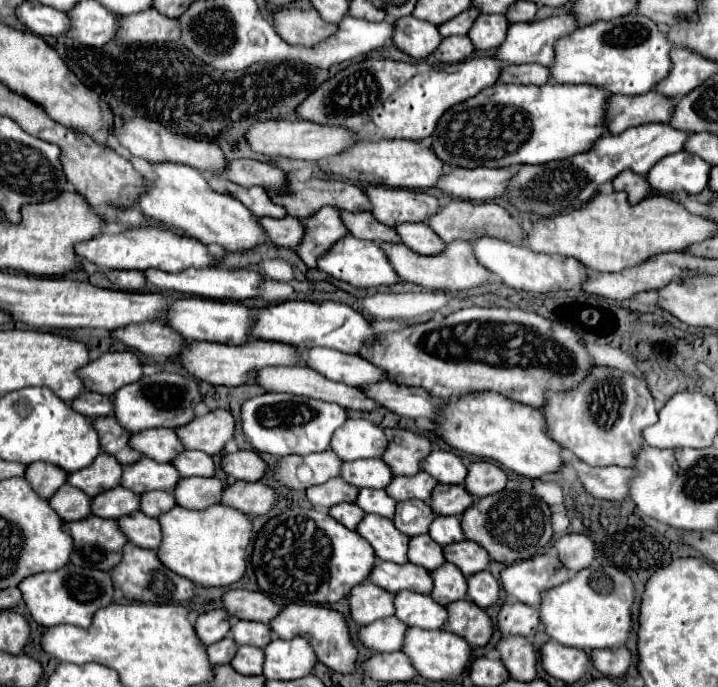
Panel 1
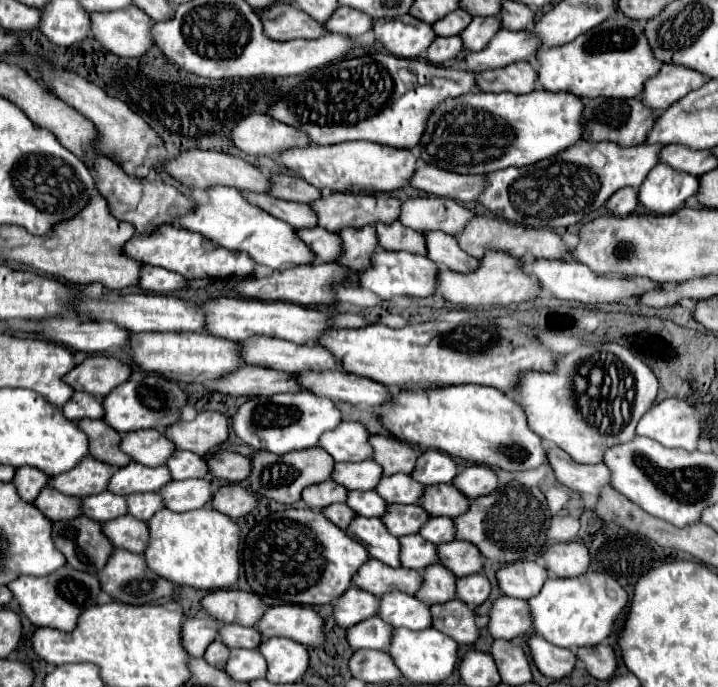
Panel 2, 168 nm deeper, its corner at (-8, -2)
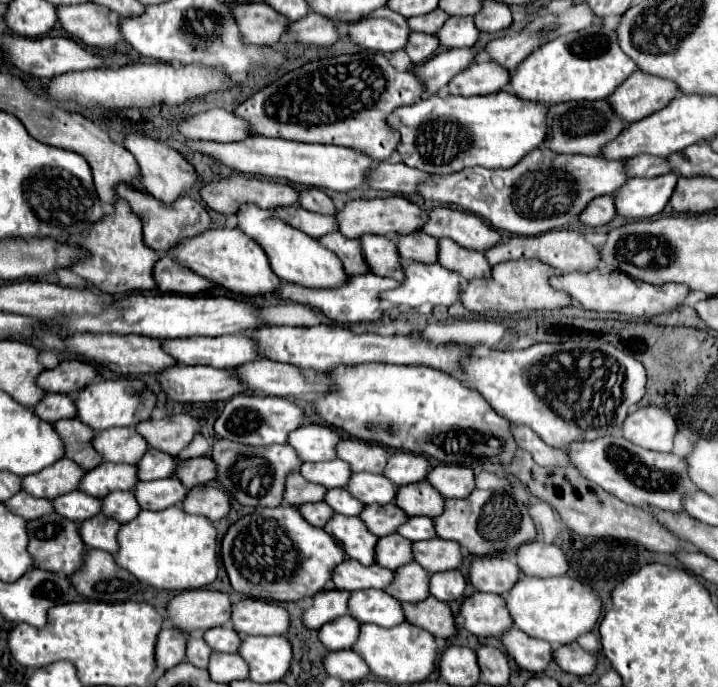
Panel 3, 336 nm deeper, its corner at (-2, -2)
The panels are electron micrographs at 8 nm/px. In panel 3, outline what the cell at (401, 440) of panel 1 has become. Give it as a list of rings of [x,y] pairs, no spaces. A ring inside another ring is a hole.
[[[342,439],[336,445],[336,455],[350,465],[352,471],[382,473],[388,461],[388,451],[376,443],[364,443],[358,439]]]

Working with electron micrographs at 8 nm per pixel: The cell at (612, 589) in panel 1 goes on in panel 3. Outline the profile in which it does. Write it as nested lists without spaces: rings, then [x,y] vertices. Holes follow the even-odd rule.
[[[566,575],[548,579],[520,577],[514,583],[514,587],[504,595],[504,599],[514,625],[524,633],[528,633],[530,637],[548,641],[552,647],[572,643],[582,633],[592,631],[594,623],[600,617],[600,605],[602,605],[596,591]]]

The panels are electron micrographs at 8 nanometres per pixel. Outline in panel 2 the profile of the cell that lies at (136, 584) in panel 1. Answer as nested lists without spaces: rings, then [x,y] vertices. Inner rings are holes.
[[[116,549],[114,555],[110,557],[110,563],[106,563],[106,567],[100,571],[98,579],[102,579],[102,589],[116,601],[122,603],[132,603],[132,605],[144,605],[144,603],[152,603],[156,599],[162,597],[170,597],[174,593],[174,583],[170,583],[168,579],[156,575],[148,565],[144,555],[126,551],[126,549]]]

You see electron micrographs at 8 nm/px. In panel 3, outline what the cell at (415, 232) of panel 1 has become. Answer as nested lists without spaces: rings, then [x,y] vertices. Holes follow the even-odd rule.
[[[440,239],[440,265],[458,271],[464,279],[486,279],[492,275],[492,267],[484,253],[468,251],[452,239]]]

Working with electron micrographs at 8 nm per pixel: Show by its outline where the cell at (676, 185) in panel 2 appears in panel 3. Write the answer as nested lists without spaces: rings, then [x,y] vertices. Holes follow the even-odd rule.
[[[674,173],[652,179],[628,179],[614,193],[616,215],[632,221],[650,219],[658,215],[666,207],[676,187],[676,181],[678,177]]]

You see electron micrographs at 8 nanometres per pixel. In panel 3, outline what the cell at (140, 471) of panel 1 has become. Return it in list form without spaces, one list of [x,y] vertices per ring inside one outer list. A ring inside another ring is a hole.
[[[100,463],[98,467],[84,473],[80,479],[80,491],[86,495],[102,499],[112,491],[132,491],[136,483],[136,467],[134,465],[118,465],[118,463]]]

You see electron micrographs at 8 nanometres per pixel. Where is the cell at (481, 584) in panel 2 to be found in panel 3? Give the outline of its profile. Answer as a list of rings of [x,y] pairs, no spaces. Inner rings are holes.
[[[440,571],[430,575],[428,591],[440,601],[456,601],[464,597],[466,579],[460,571]]]

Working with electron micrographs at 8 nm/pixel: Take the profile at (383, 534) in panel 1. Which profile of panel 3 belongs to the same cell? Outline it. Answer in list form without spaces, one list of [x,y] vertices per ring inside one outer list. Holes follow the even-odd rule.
[[[332,515],[332,519],[324,525],[324,531],[332,535],[350,559],[364,565],[374,563],[374,547],[378,539],[364,527],[364,523],[360,523],[360,517]]]

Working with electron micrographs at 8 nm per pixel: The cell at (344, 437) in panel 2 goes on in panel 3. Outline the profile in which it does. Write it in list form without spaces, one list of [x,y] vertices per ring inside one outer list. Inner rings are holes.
[[[302,425],[288,435],[288,445],[294,447],[302,461],[330,461],[336,457],[340,437],[328,425]]]

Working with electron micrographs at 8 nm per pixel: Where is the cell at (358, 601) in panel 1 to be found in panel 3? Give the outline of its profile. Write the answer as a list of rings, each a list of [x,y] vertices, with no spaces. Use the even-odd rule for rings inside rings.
[[[324,589],[312,597],[312,605],[304,609],[302,623],[308,629],[320,629],[324,623],[336,619],[338,615],[348,615],[348,591]]]

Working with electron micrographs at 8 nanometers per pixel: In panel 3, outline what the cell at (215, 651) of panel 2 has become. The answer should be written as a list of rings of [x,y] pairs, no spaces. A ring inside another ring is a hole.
[[[190,635],[186,641],[186,661],[192,663],[194,667],[208,667],[208,659],[210,659],[212,649],[204,643],[204,639],[200,635]]]

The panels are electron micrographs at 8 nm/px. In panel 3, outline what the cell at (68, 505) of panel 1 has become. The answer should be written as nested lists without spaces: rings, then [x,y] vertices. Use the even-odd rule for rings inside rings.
[[[18,491],[16,495],[12,495],[12,499],[4,501],[6,509],[12,511],[14,515],[20,515],[24,517],[26,521],[32,521],[32,519],[38,519],[40,515],[46,515],[48,511],[52,511],[52,505],[50,501],[46,499],[36,499],[24,491]]]

